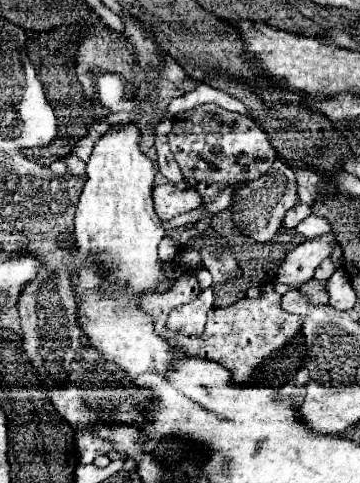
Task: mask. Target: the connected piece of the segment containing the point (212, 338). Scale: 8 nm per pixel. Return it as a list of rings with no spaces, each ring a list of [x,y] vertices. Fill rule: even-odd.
[[[267,283],[261,287],[261,295],[257,299],[243,297],[229,307],[211,309],[201,337],[185,337],[165,329],[165,325],[155,325],[155,331],[169,339],[169,345],[175,351],[181,351],[181,355],[197,355],[221,363],[231,371],[233,385],[241,385],[253,377],[265,359],[281,351],[301,331],[301,323],[299,315],[289,315],[281,309],[281,295],[275,291],[273,283]]]

